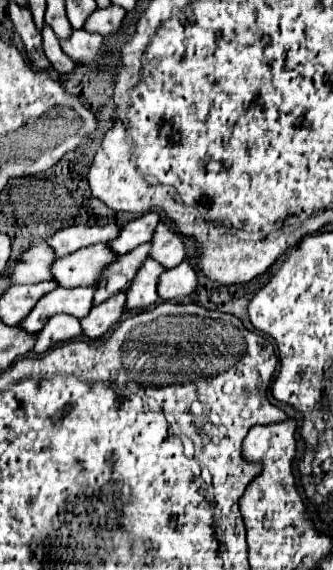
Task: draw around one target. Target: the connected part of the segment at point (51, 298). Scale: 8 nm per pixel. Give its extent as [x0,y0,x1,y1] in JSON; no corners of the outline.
[20,285,94,333]

